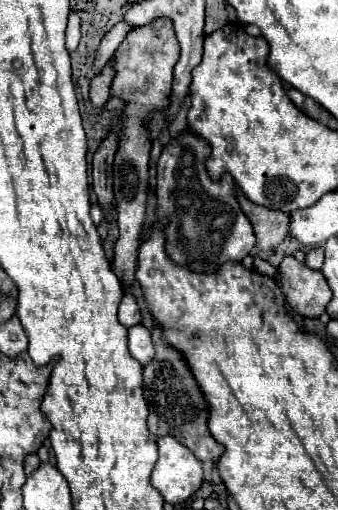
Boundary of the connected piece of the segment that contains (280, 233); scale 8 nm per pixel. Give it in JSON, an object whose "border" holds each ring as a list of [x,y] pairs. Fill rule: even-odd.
{"border":[[[237,190],[237,200],[241,204],[243,214],[247,214],[253,230],[255,230],[255,238],[257,238],[257,248],[261,254],[271,254],[287,236],[287,224],[289,224],[289,216],[279,212],[279,210],[267,210],[263,206],[257,206],[253,202],[249,202],[241,190]]]}

